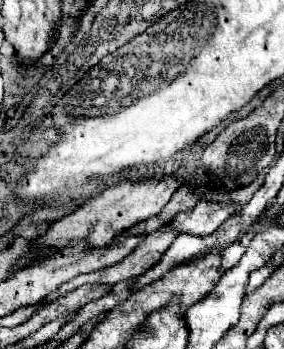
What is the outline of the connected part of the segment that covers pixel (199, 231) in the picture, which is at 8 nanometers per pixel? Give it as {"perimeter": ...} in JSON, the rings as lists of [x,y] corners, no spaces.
{"perimeter":[[[202,200],[190,212],[180,212],[170,224],[178,234],[208,236],[210,232],[218,230],[218,226],[230,214],[234,214],[232,206],[228,206],[228,204],[210,204],[210,202]]]}

